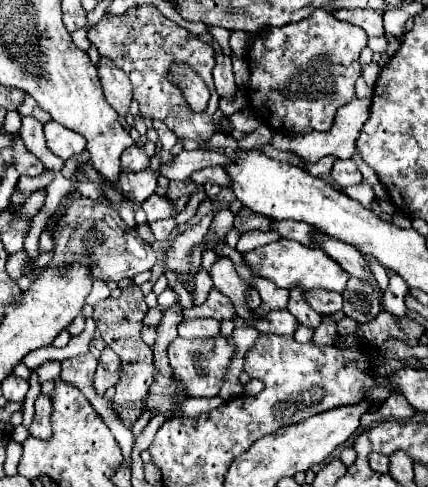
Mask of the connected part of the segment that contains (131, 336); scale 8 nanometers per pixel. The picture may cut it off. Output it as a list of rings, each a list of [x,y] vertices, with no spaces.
[[[129,284],[119,298],[107,298],[97,302],[95,312],[93,312],[93,320],[101,332],[101,338],[105,340],[105,344],[121,358],[121,378],[115,384],[117,392],[115,392],[115,406],[119,412],[121,422],[129,422],[135,424],[135,420],[141,416],[141,406],[143,400],[147,396],[149,384],[153,382],[153,350],[141,340],[141,320],[145,318],[149,306],[143,300],[143,292],[137,284]]]

